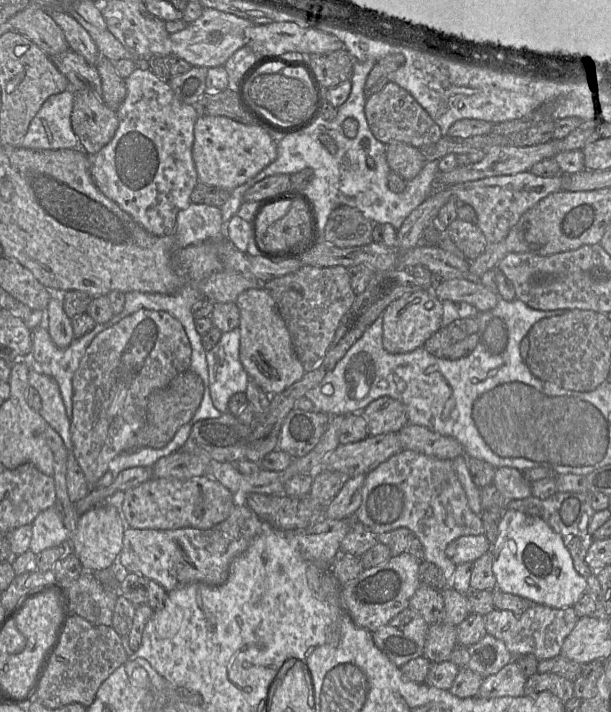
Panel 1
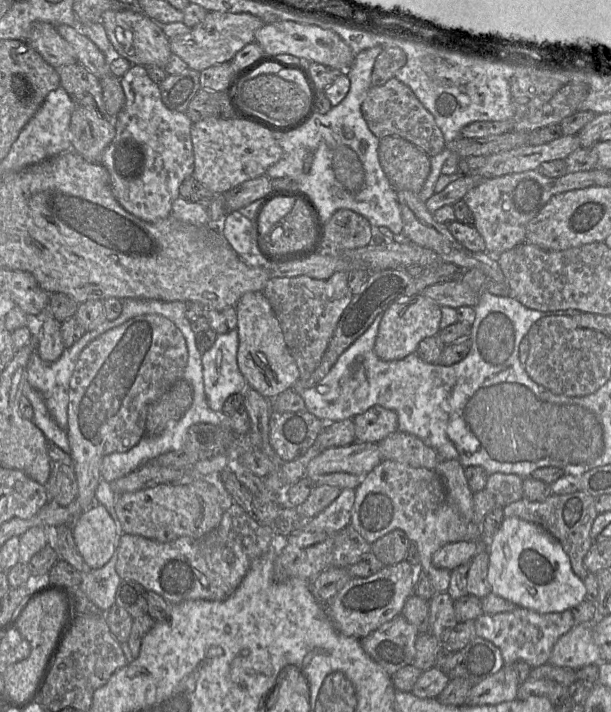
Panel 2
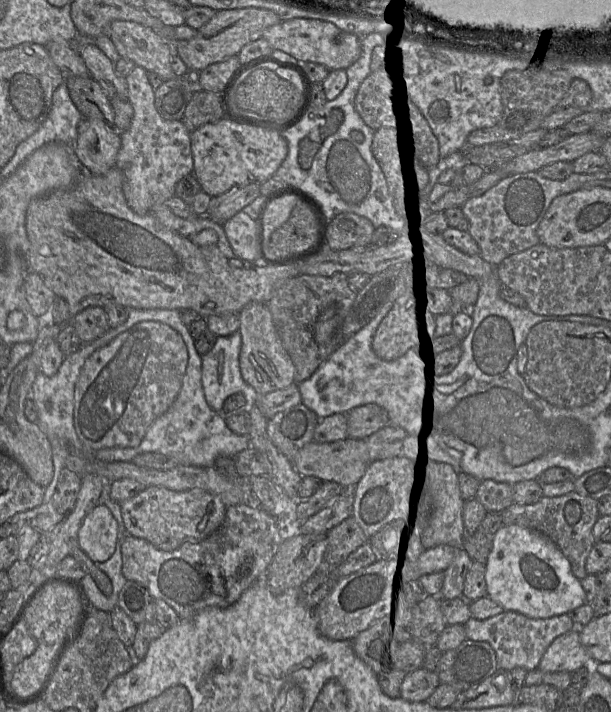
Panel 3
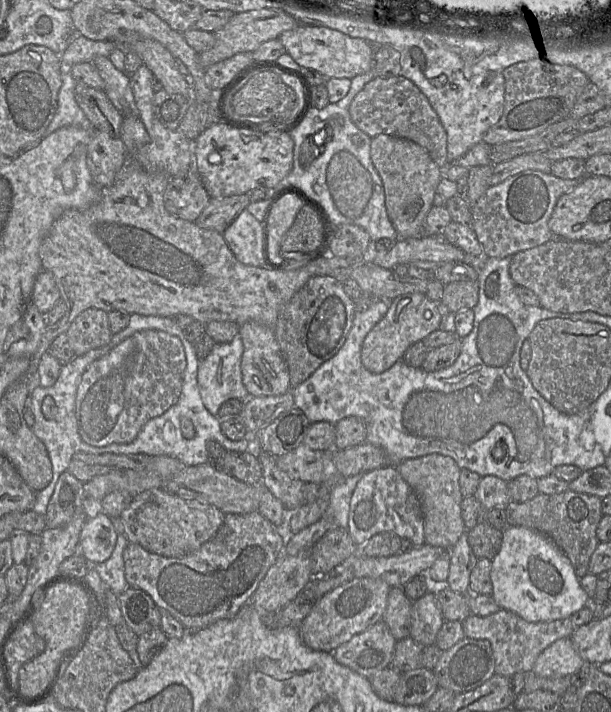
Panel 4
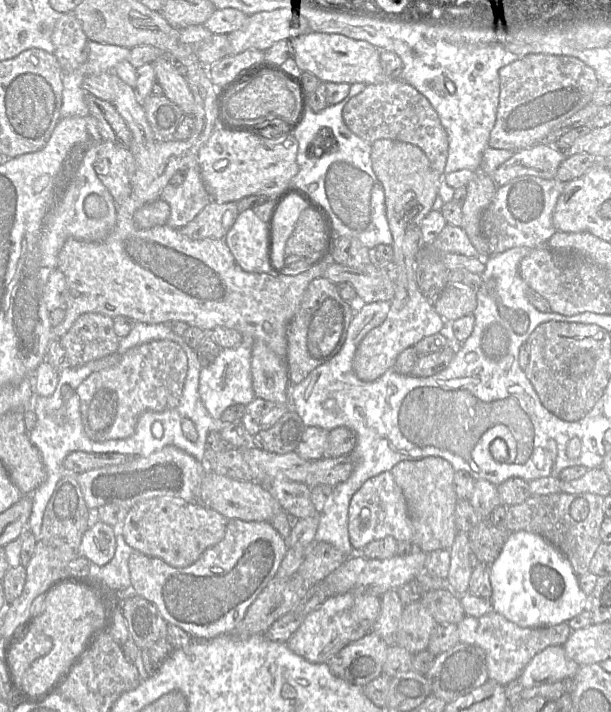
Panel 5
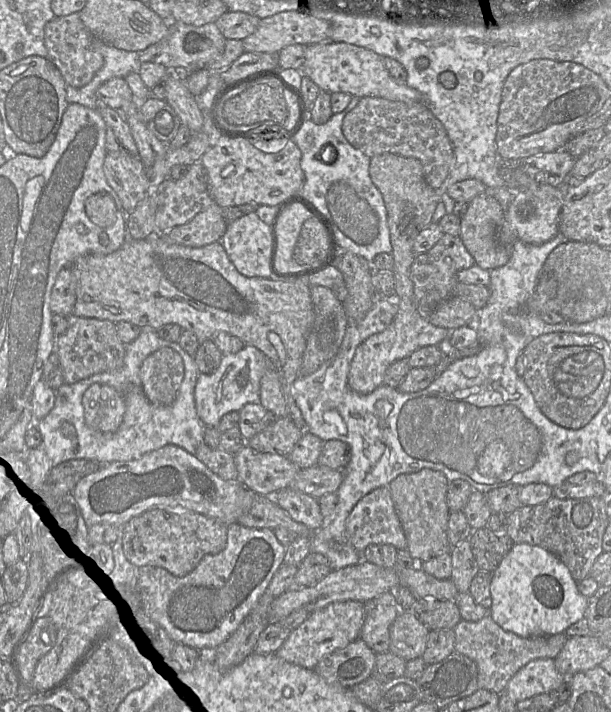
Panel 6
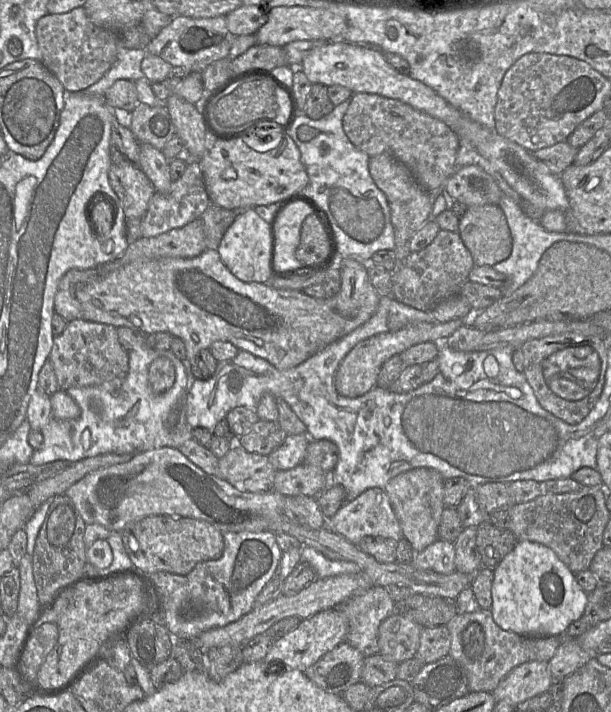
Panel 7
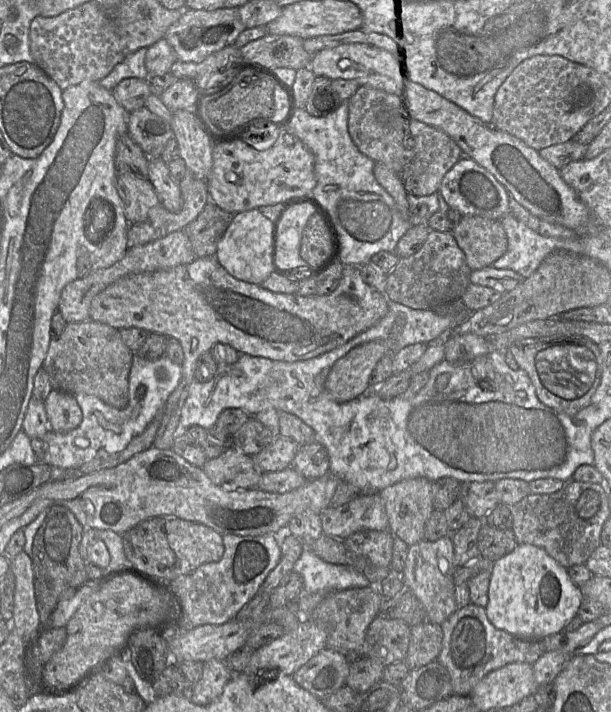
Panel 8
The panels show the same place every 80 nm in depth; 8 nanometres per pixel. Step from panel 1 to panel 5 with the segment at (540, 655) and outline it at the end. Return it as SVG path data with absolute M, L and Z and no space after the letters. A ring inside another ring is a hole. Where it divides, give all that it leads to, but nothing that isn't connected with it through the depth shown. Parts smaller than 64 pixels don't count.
M495 611L479 618L466 616L457 626L459 642L481 647L486 653L489 680L503 686L518 679L535 655L549 646L563 646L572 633L568 622L554 626L520 627Z

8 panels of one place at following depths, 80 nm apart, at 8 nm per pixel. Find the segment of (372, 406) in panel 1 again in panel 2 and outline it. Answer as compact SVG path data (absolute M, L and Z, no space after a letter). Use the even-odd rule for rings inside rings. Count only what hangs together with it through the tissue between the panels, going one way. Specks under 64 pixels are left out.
M374 406L353 419L356 442L379 443L389 435L398 431L396 412Z

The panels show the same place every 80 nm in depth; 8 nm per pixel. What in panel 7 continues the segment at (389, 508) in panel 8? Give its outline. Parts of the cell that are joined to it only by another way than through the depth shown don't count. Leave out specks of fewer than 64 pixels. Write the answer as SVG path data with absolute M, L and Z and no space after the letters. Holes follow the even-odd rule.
M415 468L397 475L383 488L400 523L403 539L407 540L416 552L438 540L438 527L445 509L444 482L445 479L436 470Z

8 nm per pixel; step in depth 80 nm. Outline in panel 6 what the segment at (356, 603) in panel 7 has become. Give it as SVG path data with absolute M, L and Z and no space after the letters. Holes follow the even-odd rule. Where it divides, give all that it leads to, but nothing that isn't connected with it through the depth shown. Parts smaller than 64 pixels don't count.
M395 590L385 592L364 604L366 615L359 638L376 654L387 652L389 628L401 612Z

